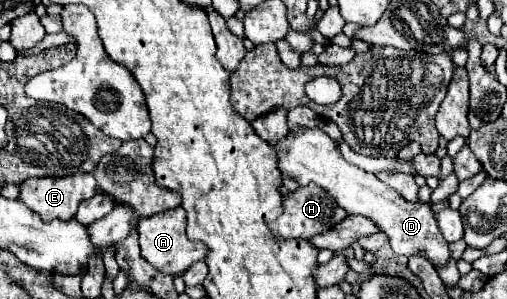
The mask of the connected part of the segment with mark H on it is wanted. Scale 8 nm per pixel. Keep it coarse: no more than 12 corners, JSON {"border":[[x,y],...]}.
{"border":[[319,185],[283,197],[267,223],[279,239],[309,239],[345,219]]}

